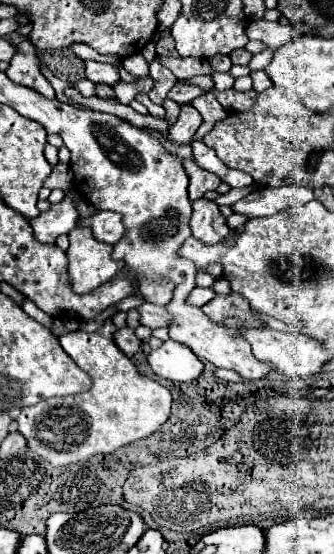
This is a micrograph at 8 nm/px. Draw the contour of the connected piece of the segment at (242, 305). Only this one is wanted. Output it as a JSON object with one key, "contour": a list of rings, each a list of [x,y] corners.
{"contour":[[[229,292],[227,296],[225,294],[215,294],[213,300],[209,300],[205,306],[203,306],[203,312],[217,324],[223,322],[223,318],[229,318],[229,316],[239,316],[239,318],[245,318],[247,326],[261,326],[261,322],[257,318],[249,320],[251,314],[249,314],[249,302],[237,294],[237,292]]]}

